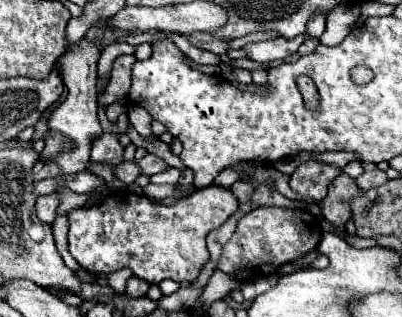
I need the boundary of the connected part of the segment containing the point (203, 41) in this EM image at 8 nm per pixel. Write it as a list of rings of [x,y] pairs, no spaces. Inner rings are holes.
[[[192,32],[188,34],[188,42],[196,48],[202,48],[202,50],[208,50],[208,52],[214,52],[214,54],[226,54],[226,48],[228,48],[228,42],[216,42],[216,38],[212,38],[210,34],[206,32]]]

